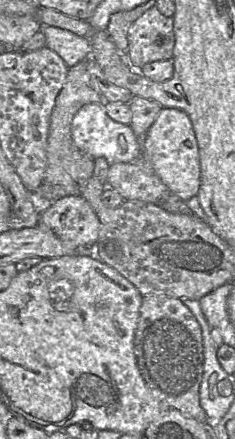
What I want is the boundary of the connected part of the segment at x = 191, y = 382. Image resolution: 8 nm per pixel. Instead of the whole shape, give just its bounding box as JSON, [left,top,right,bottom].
[134,294,208,422]

